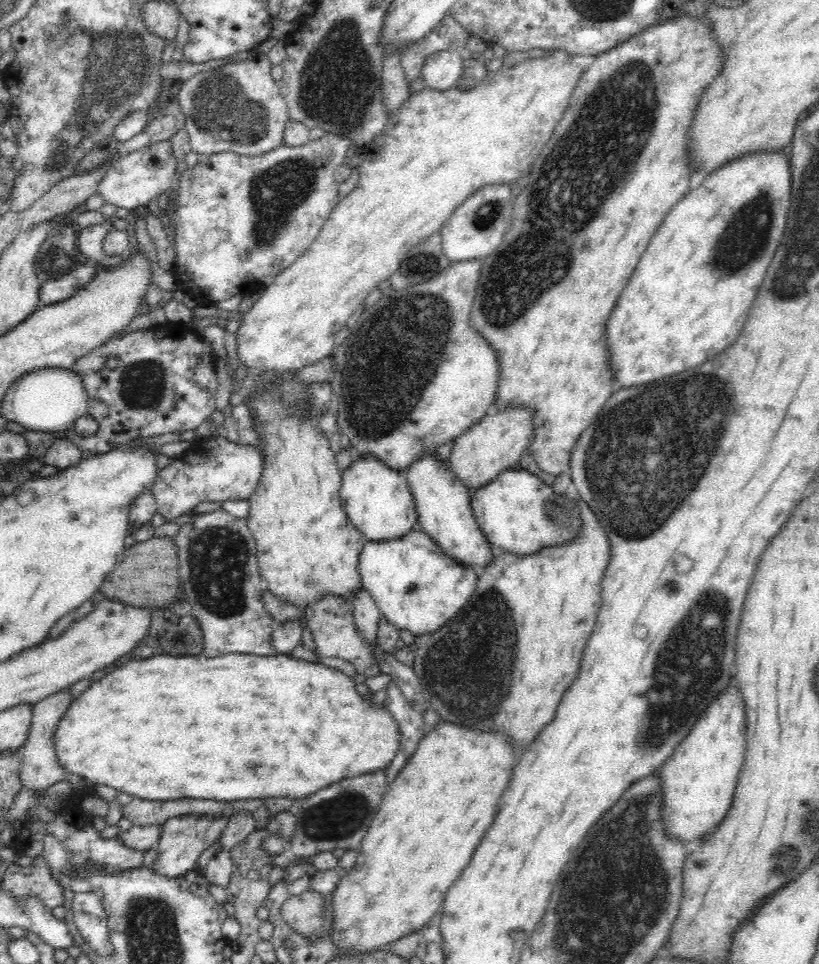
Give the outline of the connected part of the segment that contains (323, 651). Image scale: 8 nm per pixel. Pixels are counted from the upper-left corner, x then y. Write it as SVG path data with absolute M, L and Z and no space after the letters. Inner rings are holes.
M326 593L317 601L308 603L305 608L306 628L312 635L314 651L320 658L339 658L350 662L358 674L366 678L372 678L381 674L378 661L374 656L376 645L366 643L364 635L356 630L354 611L349 599L340 595L328 595Z

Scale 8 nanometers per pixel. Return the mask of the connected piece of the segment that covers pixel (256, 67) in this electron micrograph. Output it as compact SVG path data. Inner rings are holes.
M255 51L254 57L204 70L179 82L176 96L186 120L184 128L192 152L198 156L224 152L257 156L283 144L289 110L277 82L270 75L272 66L266 53Z

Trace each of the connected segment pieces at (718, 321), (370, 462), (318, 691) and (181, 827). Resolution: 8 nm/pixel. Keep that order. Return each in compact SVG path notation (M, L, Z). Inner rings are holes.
M789 148L785 150L770 150L770 152L752 152L752 154L744 154L736 160L730 160L728 164L720 166L714 172L704 174L698 178L693 186L694 190L690 190L674 208L672 212L668 212L668 216L664 218L664 224L658 228L656 236L652 236L650 246L646 248L644 256L638 262L638 268L632 274L632 280L628 282L628 286L624 288L614 312L612 312L612 320L608 320L608 344L610 344L610 358L612 358L612 366L616 372L616 382L621 388L630 388L634 386L644 385L646 382L654 382L662 379L664 376L672 376L678 372L684 372L688 368L696 368L698 364L703 364L710 356L722 352L724 348L728 348L736 336L740 334L740 330L744 328L746 322L746 314L752 306L750 296L756 296L758 292L758 284L764 280L766 270L770 260L774 258L774 252L782 240L784 228L786 228L786 216L788 216L788 206L790 206L790 190L792 190L792 174L790 174Z
M372 453L357 456L341 473L339 492L342 508L350 522L367 540L387 541L402 536L417 525L415 500L412 498L405 471L398 471Z
M230 653L222 656L152 656L134 660L108 672L78 696L73 697L69 707L52 733L52 744L58 764L75 777L75 782L89 785L105 784L117 793L129 794L144 800L176 800L177 798L204 798L231 801L262 799L270 796L300 798L314 794L318 788L336 782L338 778L364 774L384 768L398 750L398 729L391 714L383 705L370 705L370 697L362 697L354 689L354 681L340 671L325 665L316 665L294 659L291 656L254 656L254 654Z
M179 814L164 822L160 843L155 847L158 859L152 868L154 872L168 878L190 873L197 866L199 855L213 844L227 828L228 815Z

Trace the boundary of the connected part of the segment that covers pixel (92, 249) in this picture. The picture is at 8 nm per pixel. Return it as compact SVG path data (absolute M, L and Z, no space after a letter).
M108 219L100 224L78 228L77 243L85 261L114 268L128 256L128 252L116 256L108 256L102 248L102 241L112 224Z

